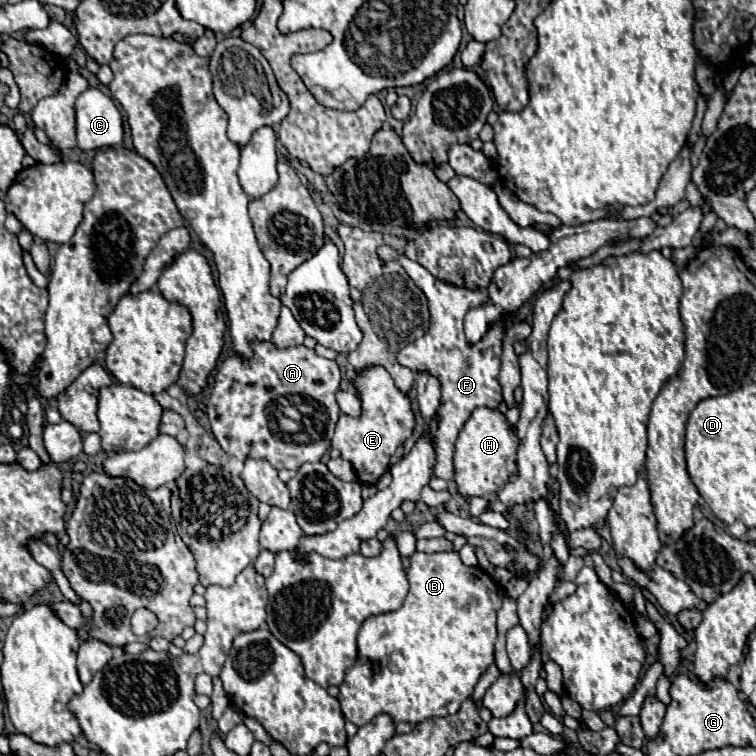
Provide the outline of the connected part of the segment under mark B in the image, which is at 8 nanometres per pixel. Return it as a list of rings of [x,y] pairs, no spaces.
[[[414,553],[408,569],[410,591],[404,605],[386,615],[368,617],[358,633],[358,659],[346,671],[338,701],[348,721],[362,727],[378,715],[390,715],[396,723],[418,725],[424,719],[454,715],[472,695],[476,683],[494,663],[496,613],[504,589],[480,567],[466,567],[458,553]]]

